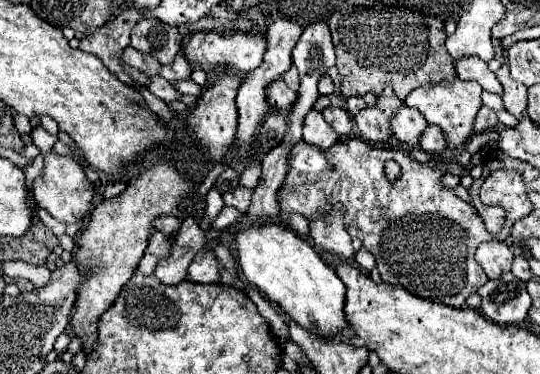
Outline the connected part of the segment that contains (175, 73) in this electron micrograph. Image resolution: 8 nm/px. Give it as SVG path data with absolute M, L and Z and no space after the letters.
M182 53L176 55L174 63L170 63L170 65L162 65L162 69L160 69L160 77L164 77L166 81L188 79L190 73L192 73L192 69L190 69L190 65L188 65L188 61L184 59Z

